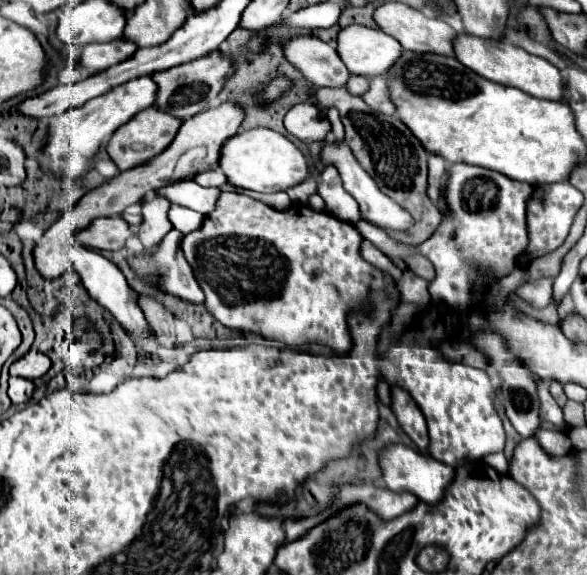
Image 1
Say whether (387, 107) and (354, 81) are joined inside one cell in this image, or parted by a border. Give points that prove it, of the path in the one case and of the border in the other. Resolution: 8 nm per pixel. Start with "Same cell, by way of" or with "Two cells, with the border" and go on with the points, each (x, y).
Two cells, with the border (362, 97), (366, 94), (366, 91), (369, 91), (369, 78)

